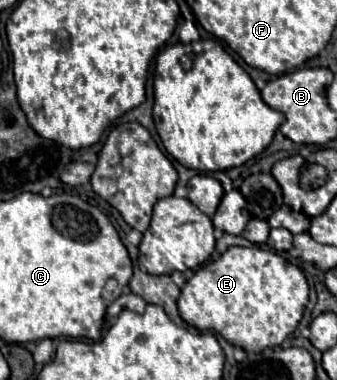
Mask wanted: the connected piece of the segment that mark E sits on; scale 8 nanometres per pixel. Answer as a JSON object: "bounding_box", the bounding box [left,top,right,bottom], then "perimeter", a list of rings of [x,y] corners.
{"bounding_box":[177,247,309,353],"perimeter":[[[229,247],[219,259],[205,263],[195,271],[195,275],[183,285],[181,295],[177,299],[181,319],[201,331],[217,331],[231,345],[237,345],[245,351],[261,353],[267,347],[281,345],[297,327],[303,317],[303,309],[307,305],[309,285],[303,271],[281,255],[273,251],[265,251],[259,247]]]}

